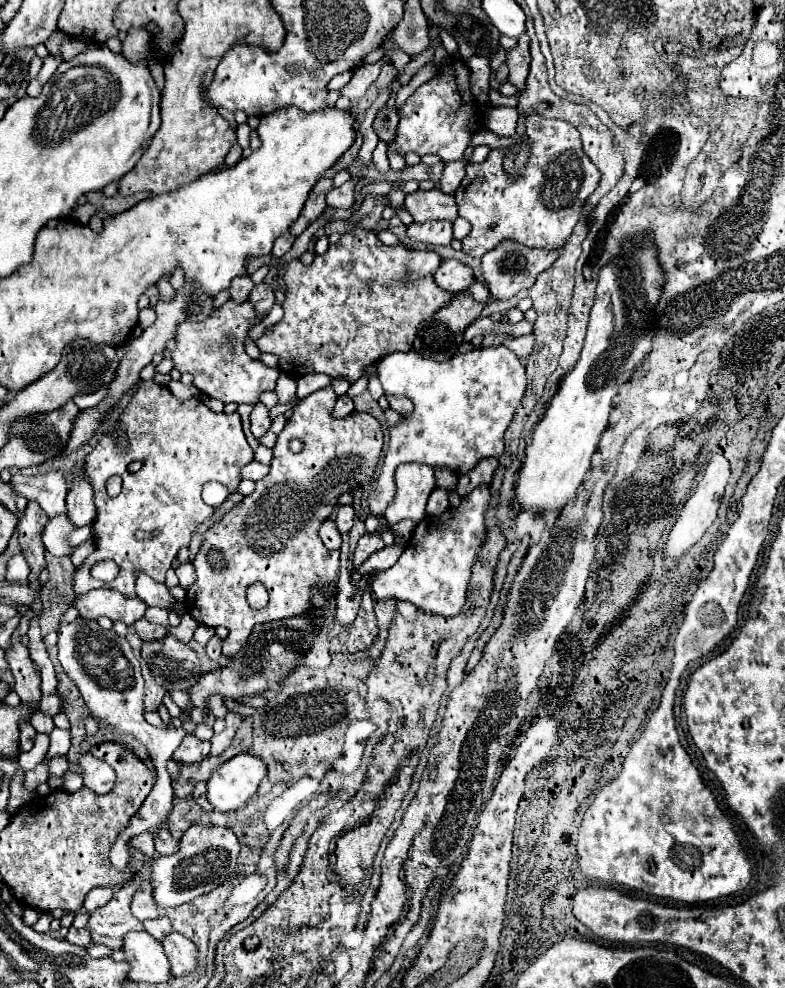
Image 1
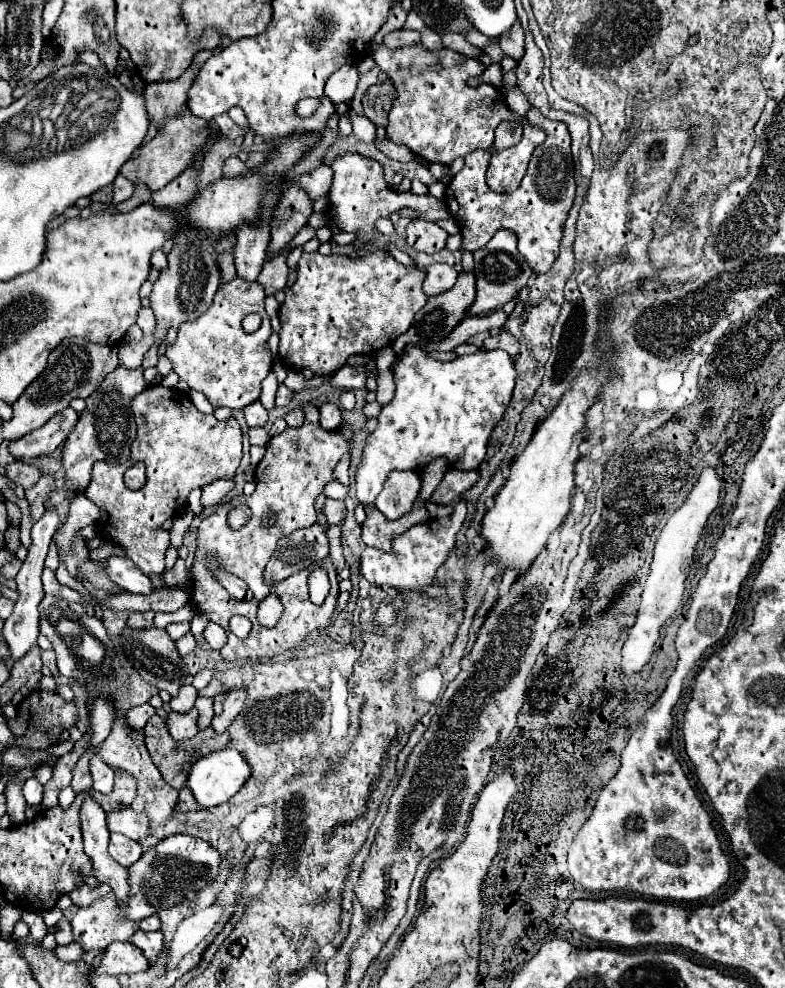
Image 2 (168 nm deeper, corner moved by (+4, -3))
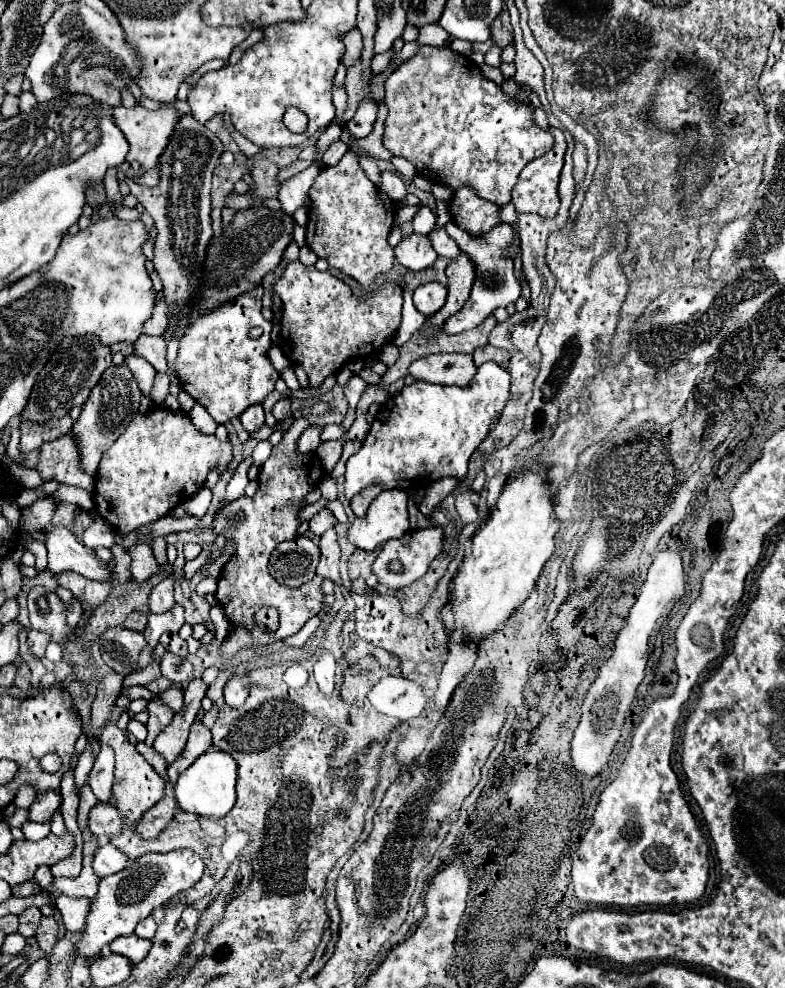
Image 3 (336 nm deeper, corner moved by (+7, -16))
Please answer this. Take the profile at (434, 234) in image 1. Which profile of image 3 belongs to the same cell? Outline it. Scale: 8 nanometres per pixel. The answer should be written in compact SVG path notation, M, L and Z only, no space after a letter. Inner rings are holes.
M411 234L395 246L395 260L407 270L425 270L437 260L437 254L427 236Z

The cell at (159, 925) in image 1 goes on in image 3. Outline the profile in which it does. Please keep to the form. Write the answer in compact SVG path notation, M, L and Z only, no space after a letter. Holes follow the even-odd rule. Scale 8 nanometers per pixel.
M147 916L145 920L141 920L141 922L137 924L135 934L137 934L137 936L141 936L141 938L151 938L151 936L155 934L155 928L157 928L157 924L155 924L153 916Z

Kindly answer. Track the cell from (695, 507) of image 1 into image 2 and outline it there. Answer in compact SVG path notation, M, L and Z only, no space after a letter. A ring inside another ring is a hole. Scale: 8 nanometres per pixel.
M704 467L700 481L694 485L694 489L690 491L684 505L672 513L672 517L666 521L666 525L660 531L656 547L654 547L654 559L650 565L650 575L648 575L648 581L646 581L644 591L642 591L642 605L638 609L638 619L636 619L634 627L630 629L628 641L622 647L622 671L626 675L640 671L648 663L648 659L652 655L652 647L658 639L660 627L678 611L678 607L682 603L684 581L690 573L694 547L700 541L702 529L704 529L710 513L720 503L720 487L722 487L722 481L720 481L716 469Z

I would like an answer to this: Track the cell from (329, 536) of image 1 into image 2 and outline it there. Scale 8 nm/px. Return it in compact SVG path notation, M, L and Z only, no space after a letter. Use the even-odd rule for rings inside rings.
M314 523L308 529L294 531L292 535L280 539L276 555L272 555L264 573L266 585L272 589L278 581L284 581L300 569L308 569L312 563L328 557L328 551L330 545L324 525Z

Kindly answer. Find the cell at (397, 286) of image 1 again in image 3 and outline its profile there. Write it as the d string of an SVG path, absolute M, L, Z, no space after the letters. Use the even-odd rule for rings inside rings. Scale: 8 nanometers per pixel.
M299 260L289 262L283 270L281 278L277 278L273 286L275 294L279 294L283 302L281 316L281 340L287 350L285 356L293 364L301 364L309 376L311 388L323 384L329 374L335 374L349 358L371 358L381 352L383 346L393 340L399 324L401 324L401 306L403 306L403 288L395 282L383 284L379 292L369 298L357 298L351 294L349 286L331 276L329 272L319 272L315 266L303 266Z

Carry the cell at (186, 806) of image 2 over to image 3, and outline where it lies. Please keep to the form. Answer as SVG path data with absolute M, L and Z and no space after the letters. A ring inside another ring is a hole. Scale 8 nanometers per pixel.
M165 794L155 806L151 806L141 820L133 826L133 832L141 838L155 838L167 824L173 820L177 812L177 802L173 800L173 794Z

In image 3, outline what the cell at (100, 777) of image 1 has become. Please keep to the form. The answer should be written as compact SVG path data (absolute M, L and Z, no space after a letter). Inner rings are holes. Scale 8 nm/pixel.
M101 744L101 752L93 764L93 770L89 772L89 784L97 800L109 802L111 798L111 786L113 786L113 750L107 744Z

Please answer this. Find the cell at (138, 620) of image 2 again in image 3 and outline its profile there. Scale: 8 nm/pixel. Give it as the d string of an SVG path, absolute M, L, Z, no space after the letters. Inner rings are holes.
M131 612L131 614L127 616L127 620L123 622L123 626L125 626L125 628L129 628L129 630L143 632L143 630L145 630L145 626L147 626L147 616L145 616L143 612Z

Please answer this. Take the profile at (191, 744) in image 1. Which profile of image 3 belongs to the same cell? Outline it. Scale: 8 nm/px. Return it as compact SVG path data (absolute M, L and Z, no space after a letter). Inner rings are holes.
M151 700L149 706L149 722L147 722L147 730L149 730L149 736L147 736L147 744L153 746L153 740L157 738L157 732L161 732L161 728L165 728L165 724L169 724L169 720L173 718L173 710L169 706L165 706L161 700Z

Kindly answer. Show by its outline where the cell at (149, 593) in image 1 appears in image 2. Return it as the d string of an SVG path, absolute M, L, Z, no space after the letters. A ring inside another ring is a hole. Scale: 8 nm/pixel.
M114 555L114 557L108 557L104 563L108 567L110 579L116 585L120 585L124 591L140 593L140 595L150 595L154 591L150 579L130 559L124 559L124 557L116 557Z

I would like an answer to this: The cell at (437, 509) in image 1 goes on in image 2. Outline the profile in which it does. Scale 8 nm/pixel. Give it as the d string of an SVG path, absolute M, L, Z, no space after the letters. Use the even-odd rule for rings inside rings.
M448 469L442 483L432 493L432 501L438 505L450 505L458 497L462 497L468 489L472 489L478 479L480 479L480 473L476 469L474 471Z

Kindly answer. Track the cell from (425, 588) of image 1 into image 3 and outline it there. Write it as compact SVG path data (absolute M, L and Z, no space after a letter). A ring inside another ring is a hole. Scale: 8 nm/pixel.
M425 528L425 530L409 530L405 532L405 536L397 538L397 540L387 540L373 564L373 574L377 576L377 582L383 582L391 588L403 588L403 586L409 586L411 582L415 582L417 578L421 578L429 564L439 556L441 552L441 546L443 546L443 534L441 534L441 528ZM393 560L399 560L403 564L403 572L401 574L389 574L389 564Z

